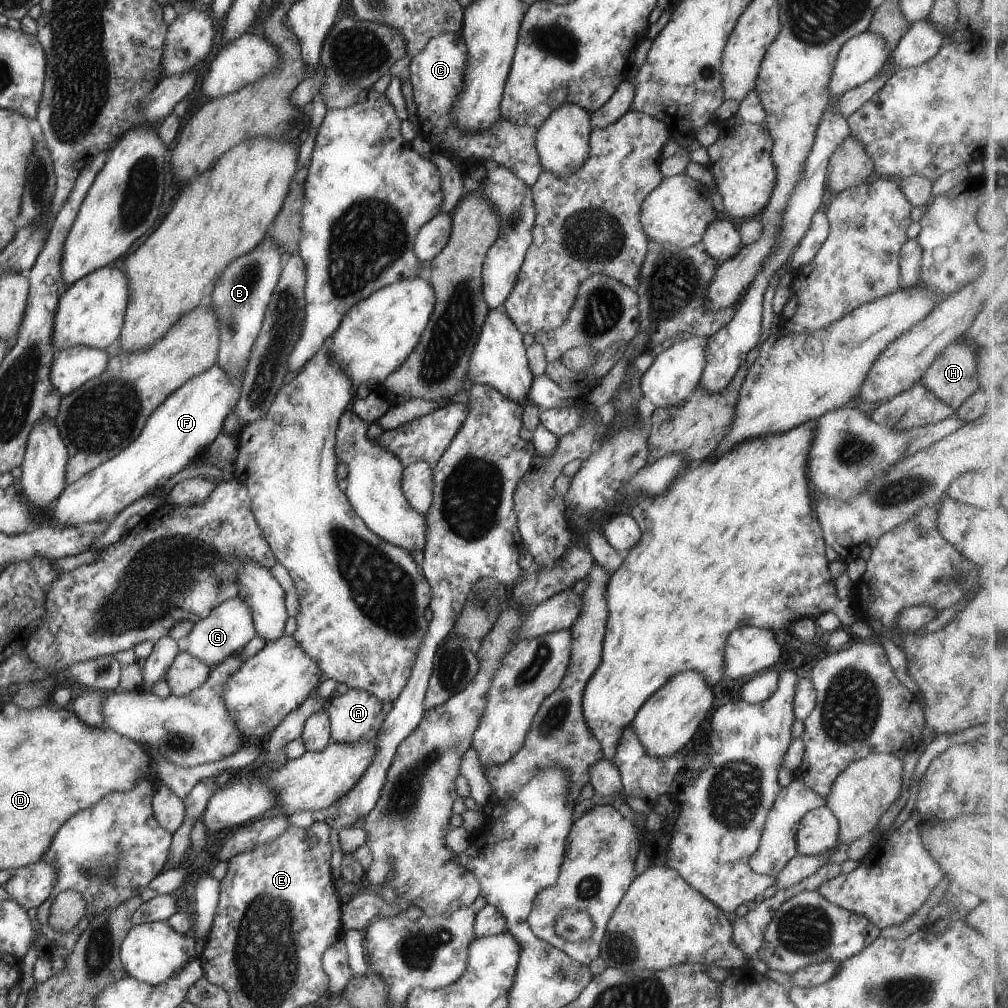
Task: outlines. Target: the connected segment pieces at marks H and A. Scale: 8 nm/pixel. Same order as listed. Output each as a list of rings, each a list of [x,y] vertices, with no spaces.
[[[967,341],[952,343],[921,378],[940,400],[956,410],[979,389],[976,348]]]
[[[348,689],[343,695],[334,694],[328,699],[324,710],[328,713],[331,740],[335,743],[357,743],[375,739],[387,714],[382,712],[382,703],[363,690]]]

